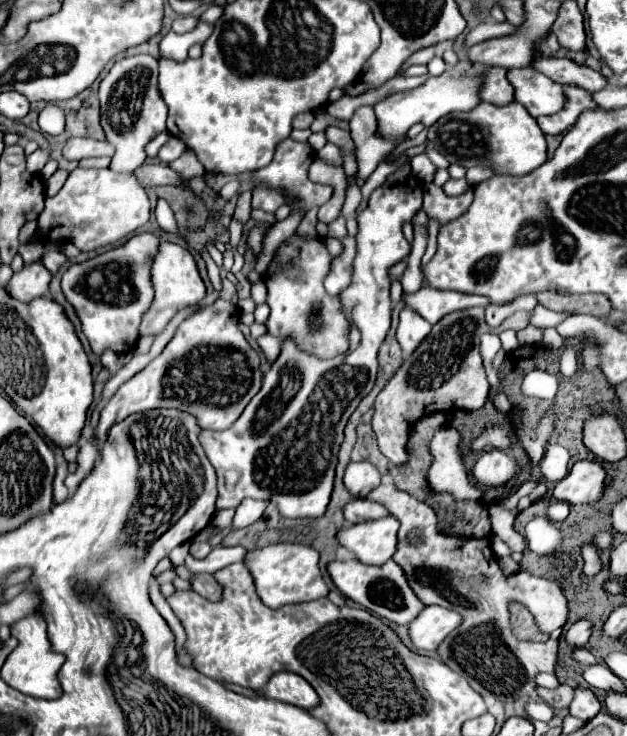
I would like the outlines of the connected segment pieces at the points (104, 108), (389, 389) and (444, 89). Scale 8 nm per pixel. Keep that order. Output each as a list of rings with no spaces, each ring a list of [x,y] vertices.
[[[137,54],[115,62],[99,86],[101,124],[107,134],[107,142],[115,146],[115,156],[109,168],[115,172],[131,174],[135,168],[139,168],[139,164],[147,158],[143,150],[145,144],[165,130],[167,104],[161,98],[157,76],[159,76],[157,58],[149,54]]]
[[[467,308],[443,316],[433,326],[429,338],[425,338],[425,342],[415,350],[415,354],[411,354],[411,358],[405,360],[405,364],[397,370],[393,380],[381,390],[375,402],[373,430],[377,434],[381,452],[393,464],[401,466],[409,460],[405,444],[417,418],[421,420],[431,412],[445,412],[451,408],[479,410],[487,402],[489,382],[479,354],[479,338],[485,332],[499,334],[501,328],[487,326],[483,308]]]
[[[459,60],[459,64],[453,70],[447,70],[441,76],[427,78],[427,82],[423,86],[419,86],[411,92],[393,94],[393,96],[385,98],[383,102],[375,104],[373,110],[377,116],[377,136],[387,138],[387,140],[399,140],[399,138],[405,138],[407,130],[417,122],[431,126],[433,122],[437,122],[441,116],[445,116],[449,112],[471,110],[473,106],[477,106],[479,88],[481,88],[481,70],[473,64],[469,64],[467,60]]]

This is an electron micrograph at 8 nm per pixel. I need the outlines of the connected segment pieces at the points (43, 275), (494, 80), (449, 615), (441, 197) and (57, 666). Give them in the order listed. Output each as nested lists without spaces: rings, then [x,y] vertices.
[[[33,262],[11,276],[11,280],[7,282],[7,292],[11,298],[29,304],[35,298],[49,294],[49,280],[51,274],[39,262]]]
[[[484,67],[481,101],[493,102],[501,106],[513,100],[513,88],[507,82],[506,73],[507,70],[501,67]]]
[[[427,606],[413,624],[409,624],[409,636],[415,648],[437,650],[437,646],[461,624],[461,616],[449,608]]]
[[[425,184],[423,186],[423,210],[437,218],[439,224],[447,224],[449,220],[461,216],[469,204],[473,202],[473,188],[469,186],[467,192],[463,192],[461,196],[455,196],[455,198],[449,198],[443,194],[443,190],[435,184]]]
[[[29,614],[29,616],[25,616],[23,620],[19,620],[19,622],[15,622],[11,626],[11,636],[15,636],[19,640],[19,646],[15,648],[15,652],[9,654],[7,662],[3,664],[3,670],[1,670],[3,680],[9,686],[13,686],[19,692],[29,694],[29,696],[37,696],[37,698],[59,698],[63,690],[61,690],[57,674],[59,674],[65,658],[61,654],[53,652],[51,642],[47,638],[45,620],[39,614]]]

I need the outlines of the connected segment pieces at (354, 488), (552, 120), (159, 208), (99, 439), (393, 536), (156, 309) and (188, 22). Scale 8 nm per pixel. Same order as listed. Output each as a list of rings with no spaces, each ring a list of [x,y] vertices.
[[[363,460],[363,462],[351,462],[345,470],[343,480],[355,498],[367,498],[367,494],[381,484],[381,474],[371,462]]]
[[[565,86],[565,94],[577,94],[577,100],[569,100],[557,114],[553,116],[541,116],[537,118],[539,128],[543,130],[543,134],[561,134],[565,130],[569,130],[577,118],[581,116],[581,112],[589,110],[597,110],[601,108],[593,98],[591,92],[585,92],[577,86]]]
[[[159,199],[157,201],[155,216],[161,229],[169,233],[179,233],[174,213],[172,212],[169,204],[164,199]]]
[[[219,298],[213,306],[205,306],[197,314],[183,320],[165,350],[109,398],[101,410],[97,426],[85,426],[85,440],[95,440],[101,448],[113,424],[131,414],[153,408],[185,410],[197,416],[201,428],[205,430],[227,430],[241,416],[249,400],[259,392],[263,380],[259,356],[239,330],[239,314],[231,312],[235,312],[235,306]]]
[[[381,518],[377,522],[361,522],[357,526],[345,526],[341,530],[339,544],[351,550],[359,562],[381,566],[385,564],[397,550],[397,518]]]
[[[173,242],[159,244],[159,250],[151,264],[151,282],[155,288],[155,300],[153,300],[151,310],[145,314],[145,318],[141,322],[141,330],[139,330],[141,336],[161,334],[163,328],[167,326],[167,322],[175,316],[175,312],[179,312],[185,306],[197,304],[197,300],[205,298],[205,284],[199,276],[199,270],[197,270],[197,264],[195,264],[191,252]]]
[[[183,16],[183,18],[177,18],[175,22],[173,22],[173,30],[175,32],[189,32],[189,30],[193,30],[195,28],[195,24],[197,24],[199,20],[197,18],[193,18],[193,16]]]

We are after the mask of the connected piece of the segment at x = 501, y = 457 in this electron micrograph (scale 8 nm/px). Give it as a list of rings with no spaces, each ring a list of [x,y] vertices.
[[[499,450],[485,452],[477,460],[477,464],[473,468],[473,476],[485,488],[505,486],[513,480],[513,478],[509,478],[509,458]]]

